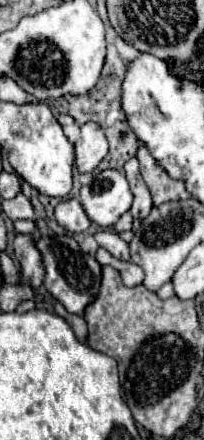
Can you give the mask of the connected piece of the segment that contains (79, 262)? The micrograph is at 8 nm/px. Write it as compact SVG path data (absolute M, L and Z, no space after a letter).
M54 235L54 237L40 237L36 239L36 247L42 255L42 263L44 263L44 287L46 291L58 299L68 313L76 313L82 315L84 307L96 297L98 287L100 287L100 265L98 261L88 255L82 253L76 239L72 235Z

